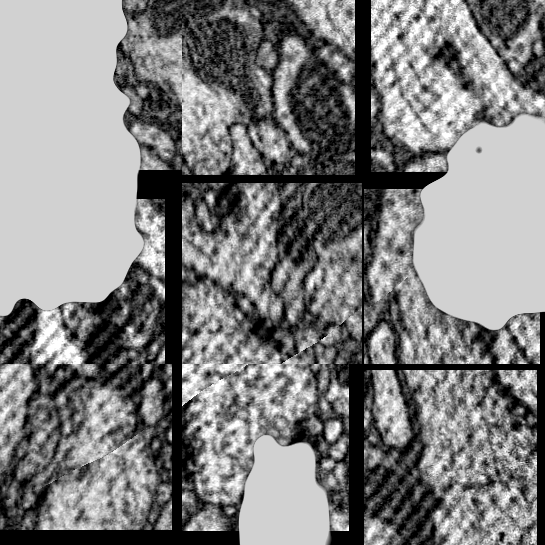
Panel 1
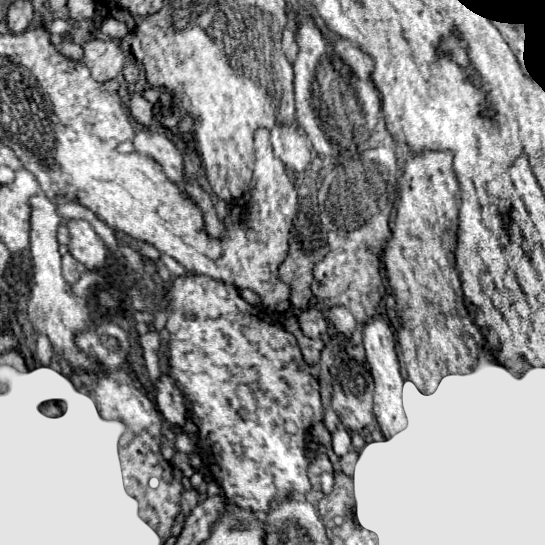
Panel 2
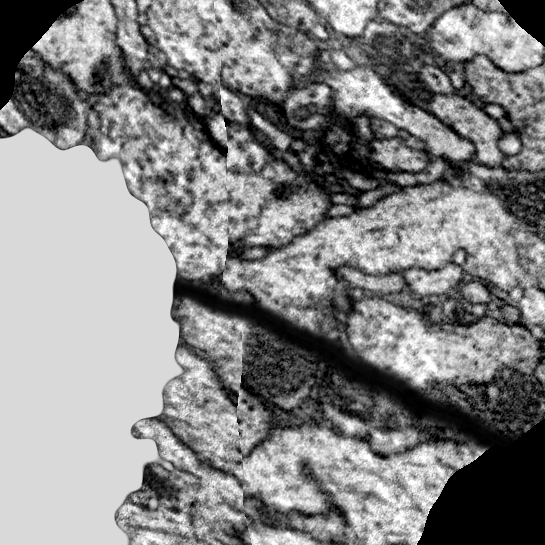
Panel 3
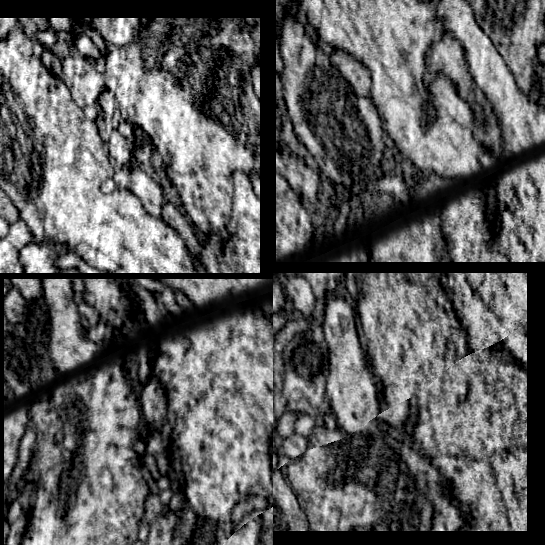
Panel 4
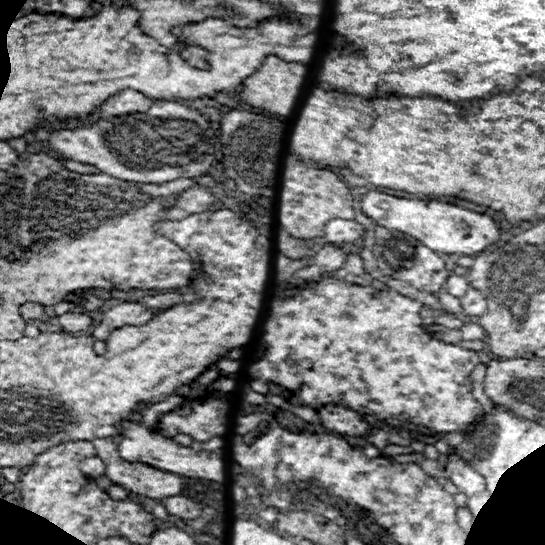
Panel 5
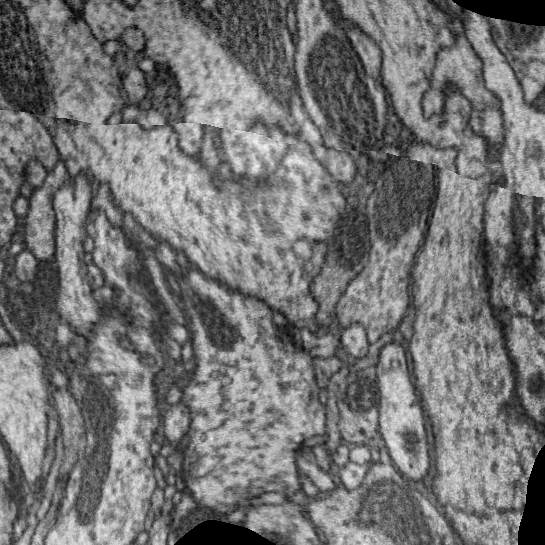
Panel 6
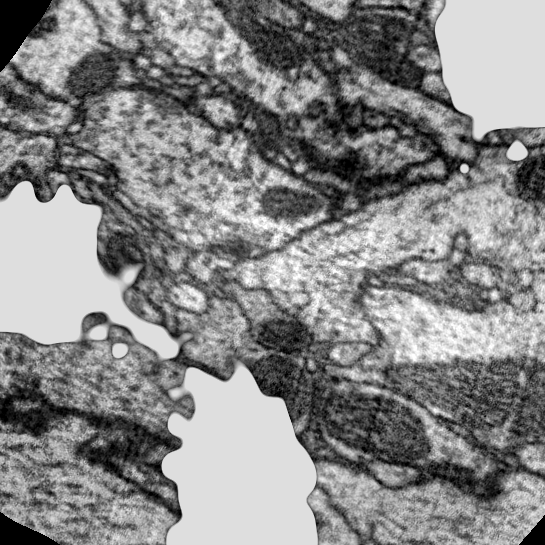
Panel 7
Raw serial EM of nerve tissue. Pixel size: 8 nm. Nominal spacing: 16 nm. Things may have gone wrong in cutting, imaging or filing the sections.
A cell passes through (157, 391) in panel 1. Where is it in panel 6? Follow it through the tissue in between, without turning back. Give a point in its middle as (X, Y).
(177, 423)

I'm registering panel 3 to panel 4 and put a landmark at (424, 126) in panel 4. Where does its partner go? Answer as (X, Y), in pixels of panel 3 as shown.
(304, 462)

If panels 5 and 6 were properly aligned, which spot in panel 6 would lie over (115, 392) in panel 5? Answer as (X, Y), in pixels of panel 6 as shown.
(109, 159)

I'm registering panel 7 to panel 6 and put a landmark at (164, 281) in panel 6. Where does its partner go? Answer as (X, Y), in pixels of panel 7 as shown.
(335, 187)

